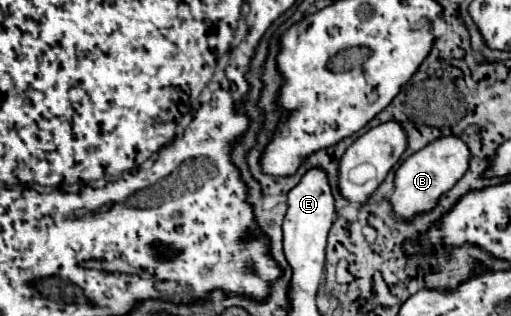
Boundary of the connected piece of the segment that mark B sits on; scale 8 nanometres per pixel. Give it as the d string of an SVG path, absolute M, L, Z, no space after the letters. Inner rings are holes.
M442 136L424 146L422 150L418 150L416 154L412 154L410 158L406 158L396 170L396 182L394 182L396 190L390 198L394 212L400 218L410 220L412 214L434 208L438 196L448 192L448 188L452 188L460 180L460 176L464 176L464 172L468 170L468 162L470 162L470 150L466 142L458 136Z

